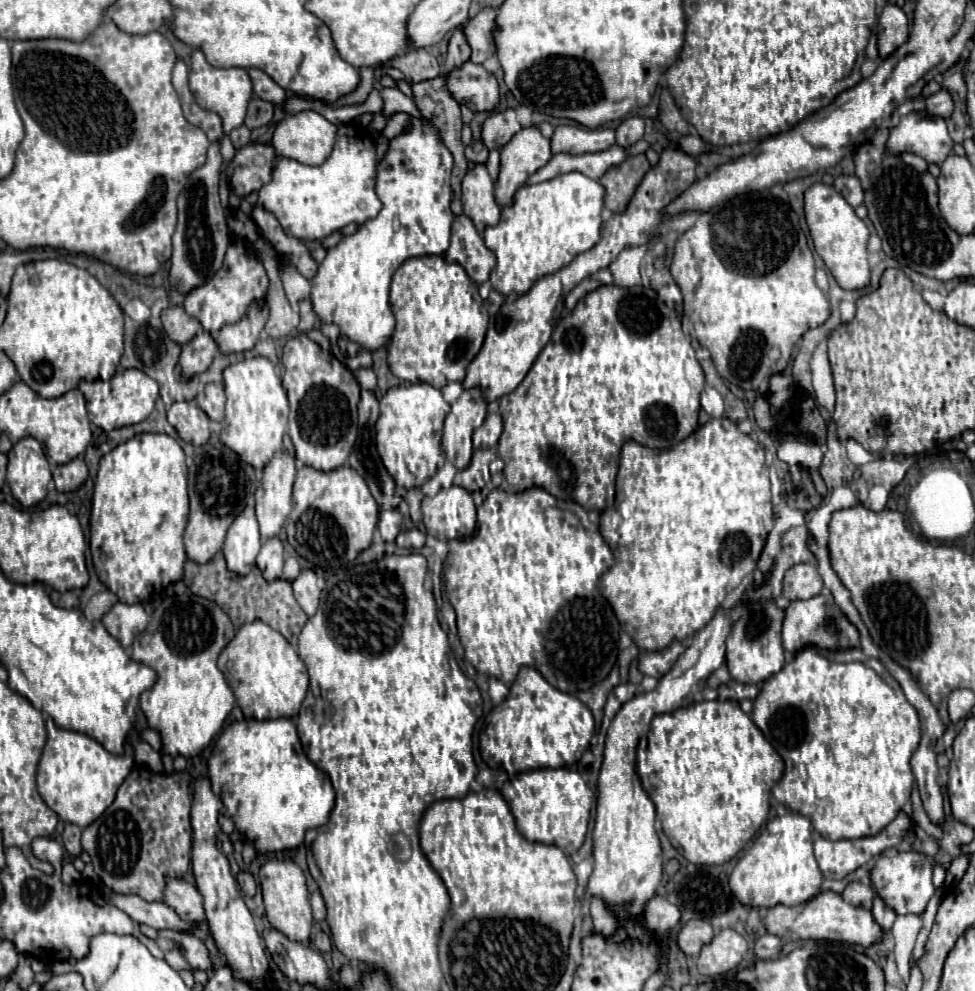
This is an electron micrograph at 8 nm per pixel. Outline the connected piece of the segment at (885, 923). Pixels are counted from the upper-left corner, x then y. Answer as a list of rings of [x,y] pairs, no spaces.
[[[874,897],[874,907],[872,907],[872,915],[876,919],[876,923],[882,927],[882,931],[890,931],[896,919],[896,913],[892,909],[888,909],[880,899]]]

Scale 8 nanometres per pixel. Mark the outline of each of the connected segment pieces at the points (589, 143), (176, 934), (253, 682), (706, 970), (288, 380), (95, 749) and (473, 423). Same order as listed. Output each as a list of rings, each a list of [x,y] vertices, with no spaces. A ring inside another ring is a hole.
[[[560,125],[552,137],[552,153],[596,153],[606,151],[612,145],[616,145],[616,131],[606,127],[586,129]]]
[[[158,931],[156,945],[164,951],[168,965],[176,971],[210,971],[212,961],[210,953],[198,937],[192,933],[180,933],[180,931]]]
[[[254,621],[242,625],[218,659],[218,667],[232,687],[244,717],[276,719],[296,717],[308,691],[308,671],[296,649],[270,625]]]
[[[720,929],[710,943],[706,943],[698,957],[698,971],[702,975],[720,975],[734,969],[748,945],[734,929]]]
[[[304,333],[288,339],[282,363],[286,367],[282,385],[290,401],[290,437],[296,459],[320,471],[332,471],[346,463],[356,441],[356,405],[360,401],[360,385],[352,371],[332,353],[310,341]]]
[[[46,719],[48,741],[38,763],[38,793],[44,803],[58,813],[58,817],[66,823],[74,823],[80,829],[88,827],[96,821],[114,801],[118,787],[124,783],[128,773],[134,767],[134,751],[132,745],[126,745],[122,755],[108,753],[96,739],[78,733],[66,731],[54,725],[54,721]]]
[[[480,387],[464,389],[460,399],[452,405],[444,421],[442,449],[446,459],[450,459],[458,469],[464,469],[472,457],[472,433],[478,429],[486,417],[488,403]]]

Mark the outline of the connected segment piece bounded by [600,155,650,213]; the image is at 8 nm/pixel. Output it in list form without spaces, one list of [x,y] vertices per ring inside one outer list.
[[[646,155],[628,157],[624,163],[610,167],[606,175],[600,179],[600,185],[606,189],[604,205],[618,213],[628,203],[628,197],[632,197],[636,185],[640,183],[640,177],[650,169],[650,163]]]

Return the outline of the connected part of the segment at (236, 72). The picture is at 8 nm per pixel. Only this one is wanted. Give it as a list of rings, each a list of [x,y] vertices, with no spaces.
[[[196,49],[192,53],[192,65],[190,65],[190,89],[192,89],[194,99],[198,101],[198,105],[202,109],[214,111],[214,113],[218,113],[222,117],[222,125],[224,125],[224,137],[221,141],[223,164],[220,170],[219,196],[222,207],[227,209],[229,207],[230,187],[226,175],[226,167],[236,153],[229,135],[234,127],[240,127],[244,123],[246,107],[248,107],[248,101],[252,97],[252,83],[250,83],[250,77],[248,77],[246,69],[234,69],[234,67],[232,69],[216,69],[216,67],[208,65],[204,55],[202,55],[202,51]]]

